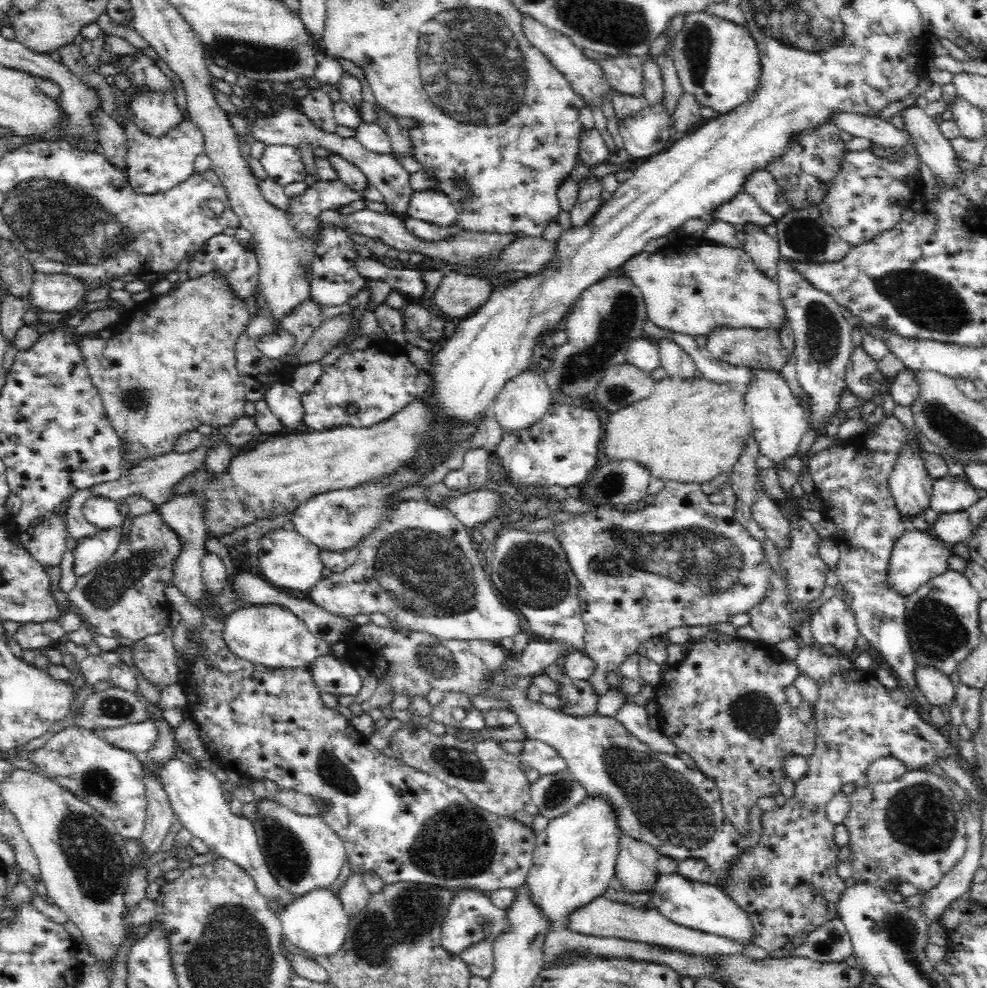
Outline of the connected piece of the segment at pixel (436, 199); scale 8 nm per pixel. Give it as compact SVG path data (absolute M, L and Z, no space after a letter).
M434 189L413 191L407 214L408 217L442 228L455 228L458 219L452 201L444 192Z

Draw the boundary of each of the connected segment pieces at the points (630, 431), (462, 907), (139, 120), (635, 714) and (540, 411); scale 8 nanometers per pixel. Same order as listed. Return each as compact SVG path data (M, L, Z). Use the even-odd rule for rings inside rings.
M696 372L696 380L692 380L692 382L684 382L683 380L676 380L667 376L654 385L650 396L632 403L630 406L626 406L626 408L613 412L608 422L606 422L606 434L604 434L604 440L601 439L601 441L604 442L604 454L606 454L609 462L622 462L622 460L626 462L626 460L631 460L635 464L639 464L644 470L647 470L651 474L651 478L664 480L665 483L674 481L684 484L694 484L700 487L700 484L706 484L706 482L714 480L716 476L728 472L732 468L732 465L738 460L742 452L745 438L750 433L752 433L751 426L749 417L744 410L742 388L737 386L732 387L730 383L718 384L716 382L708 382Z
M468 890L466 892L458 892L455 894L454 900L442 924L441 945L446 952L454 956L460 956L462 952L466 952L470 946L476 946L480 942L489 940L492 944L506 934L506 930L510 930L510 919L508 919L508 911L492 903L487 893L482 891Z
M174 92L137 95L129 108L135 124L157 138L164 136L167 130L174 128L184 118L176 104Z
M626 695L624 704L616 712L615 719L625 726L640 742L646 743L656 751L678 754L677 748L659 731L658 727L650 720L645 706L638 706Z
M523 371L504 385L491 408L503 432L520 432L536 424L552 404L544 379L536 372Z

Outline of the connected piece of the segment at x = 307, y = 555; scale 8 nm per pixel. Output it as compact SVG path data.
M285 528L271 530L259 539L257 548L261 566L260 576L274 589L307 597L323 579L322 569L325 567L321 560L320 549L294 530Z

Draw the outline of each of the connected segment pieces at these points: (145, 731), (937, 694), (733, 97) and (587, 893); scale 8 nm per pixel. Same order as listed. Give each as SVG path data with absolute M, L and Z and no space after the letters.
M146 720L120 728L100 727L94 733L106 744L140 754L148 751L152 743L155 743L157 730L154 721Z
M916 666L916 685L930 705L945 711L956 699L956 684L931 666Z
M703 10L686 16L684 28L674 36L672 59L684 92L692 94L702 107L710 107L716 114L729 114L741 106L757 90L761 78L761 60L756 41L747 29L723 18L710 16Z
M589 797L580 806L572 808L570 812L549 820L546 828L535 835L536 846L533 852L533 865L526 875L525 884L530 902L545 918L547 928L562 926L566 929L566 926L570 924L570 916L576 910L588 906L595 898L603 895L606 888L613 885L619 834L620 830L615 816L611 813L607 802Z

